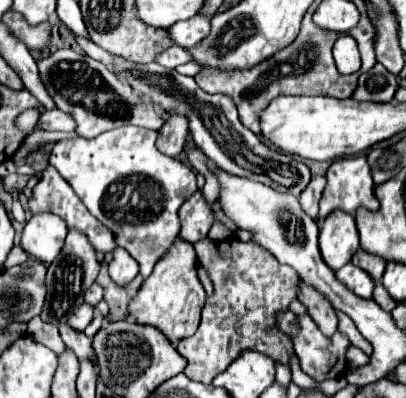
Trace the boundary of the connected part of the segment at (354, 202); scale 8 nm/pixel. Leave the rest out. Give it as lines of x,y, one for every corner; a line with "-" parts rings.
368,157
360,159
336,159
326,173
326,187
320,201
318,221
336,209
354,213
360,207
376,211
380,207
374,195
374,181
368,165

